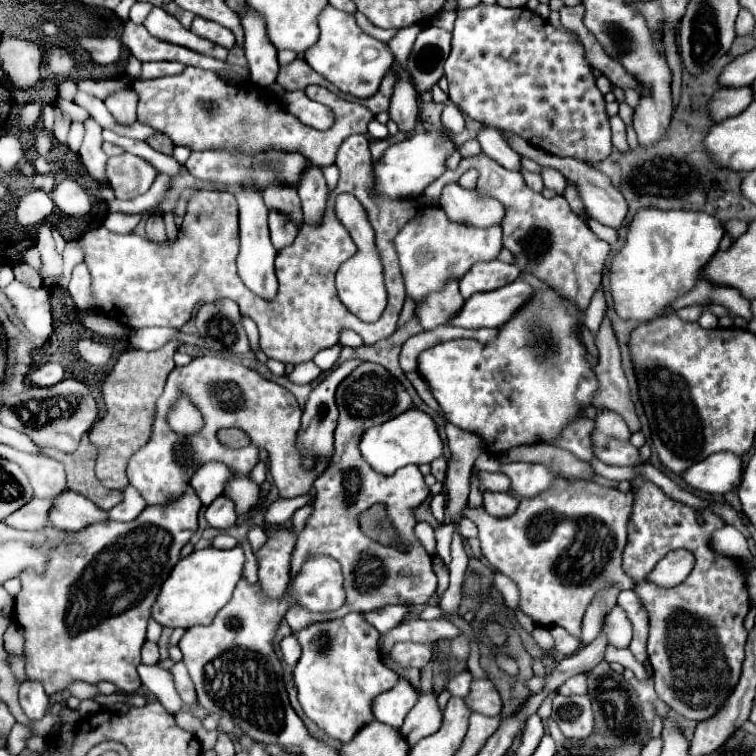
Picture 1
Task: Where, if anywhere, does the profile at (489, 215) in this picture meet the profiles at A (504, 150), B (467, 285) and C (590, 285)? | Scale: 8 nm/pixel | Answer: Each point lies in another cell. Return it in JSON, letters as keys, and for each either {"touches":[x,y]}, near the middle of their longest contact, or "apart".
{"A":"apart","B":"apart","C":{"touches":[496,200]}}

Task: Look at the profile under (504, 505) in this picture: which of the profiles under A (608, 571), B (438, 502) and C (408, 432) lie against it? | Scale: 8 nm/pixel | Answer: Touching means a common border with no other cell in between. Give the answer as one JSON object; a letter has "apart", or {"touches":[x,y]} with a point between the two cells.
{"A":{"touches":[501,517]},"B":"apart","C":"apart"}

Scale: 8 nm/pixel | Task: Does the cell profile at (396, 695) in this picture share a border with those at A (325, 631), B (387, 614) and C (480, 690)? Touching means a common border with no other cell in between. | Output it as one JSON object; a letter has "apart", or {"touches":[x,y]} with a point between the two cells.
{"A":{"touches":[378,695]},"B":"apart","C":"apart"}

